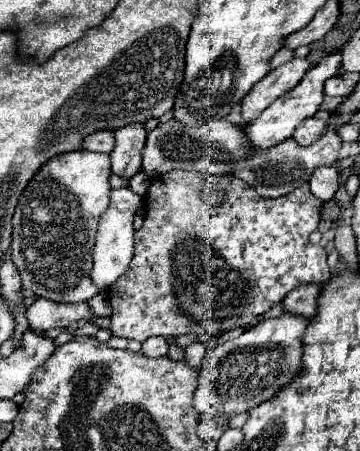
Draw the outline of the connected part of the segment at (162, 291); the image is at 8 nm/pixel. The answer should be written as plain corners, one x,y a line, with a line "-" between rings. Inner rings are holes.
180,170
162,174
162,176
152,180
152,186
146,194
144,226
140,230
136,230
136,234
134,234
132,264
128,266
128,272
124,276
120,276
120,280
116,280
116,284
112,284
112,288
108,288
108,292
106,292
106,300
112,306
112,316
110,318
112,318
112,334
114,336
144,342
150,336
164,336
164,338
172,338
172,336
180,336
180,334
214,336
214,334
222,334
222,332
234,330
234,328
248,330
250,326
256,324
258,316
268,312
272,306
280,304
292,288
298,288
302,284
324,284
330,278
330,268
326,264
326,250
322,246
310,244
310,240
308,240
310,232
314,232
318,222
320,222
320,208
322,208
322,200
318,200
310,192
308,184
302,184
296,190
292,190
290,194
280,196
280,198
260,198
254,188
250,188
244,180
236,178
232,182
226,182
224,190
218,190
218,192
224,192
224,204
220,204
218,208
212,208
200,196
200,184
202,182
204,182
204,174
200,174
200,172
180,172

